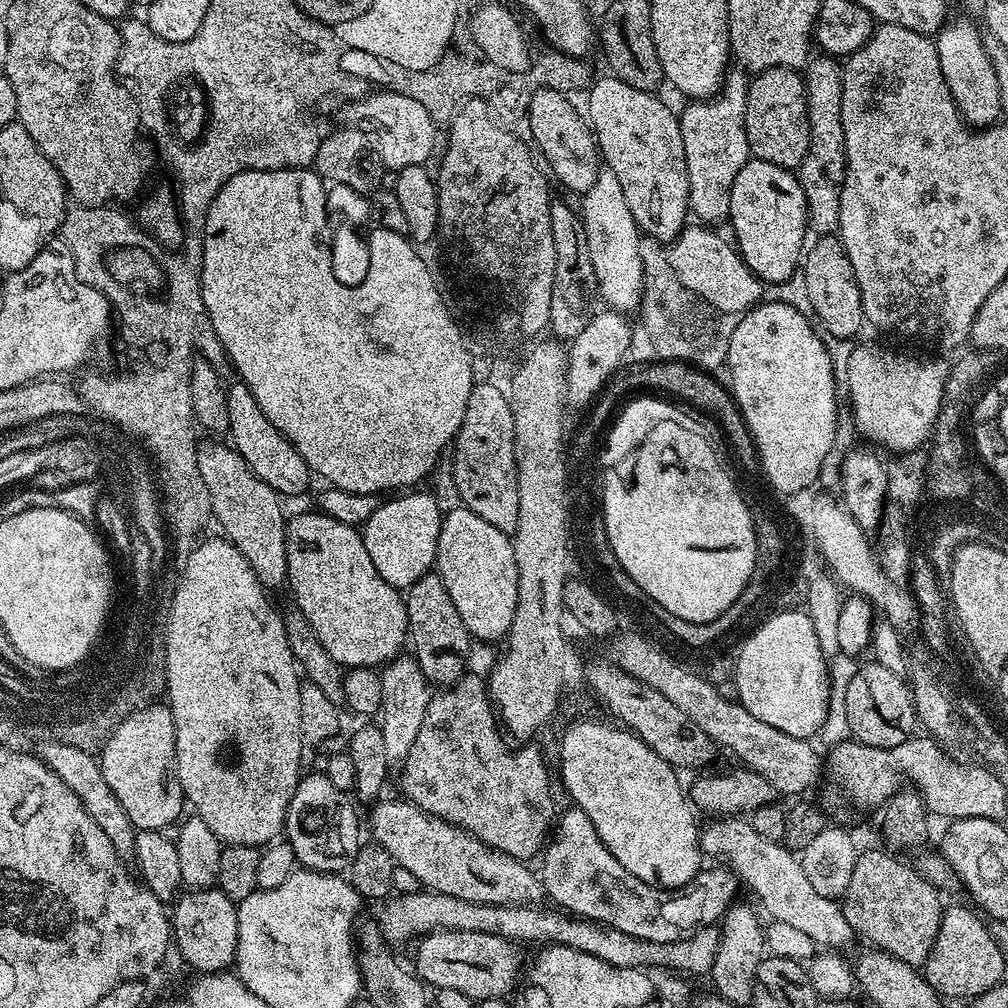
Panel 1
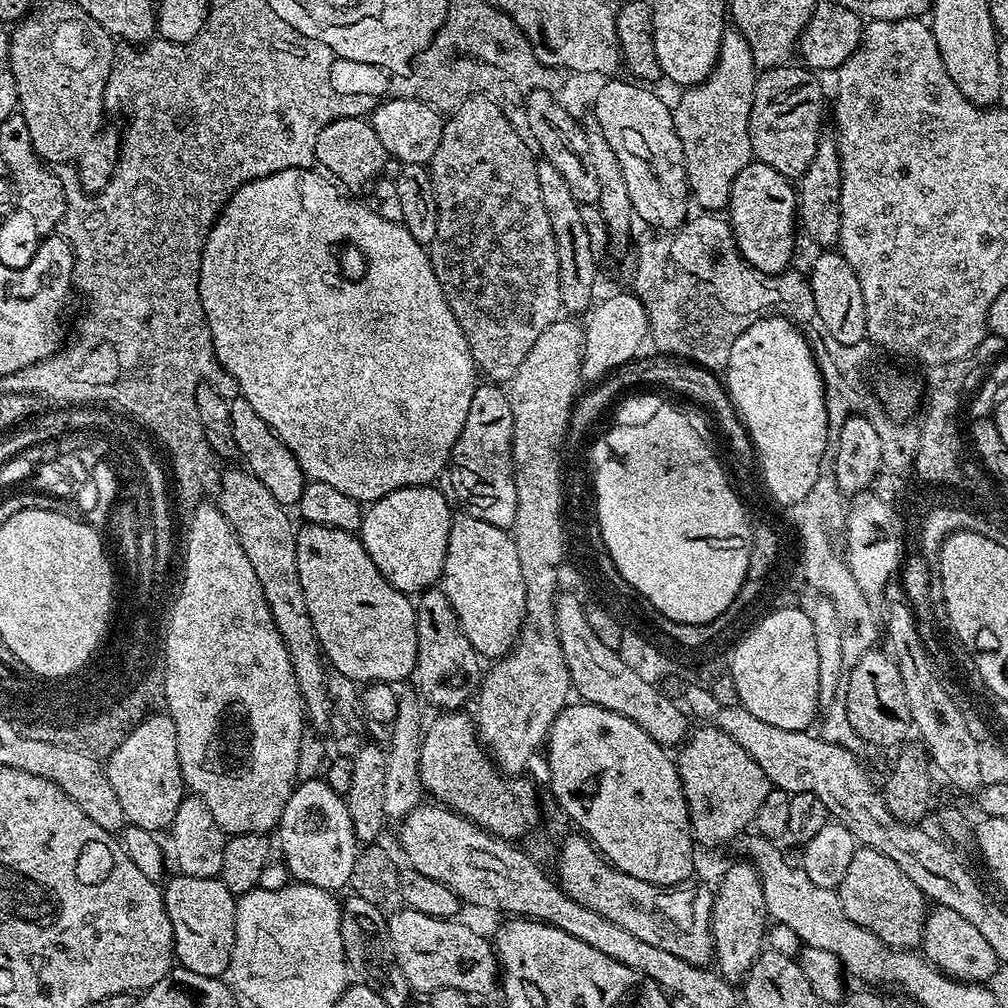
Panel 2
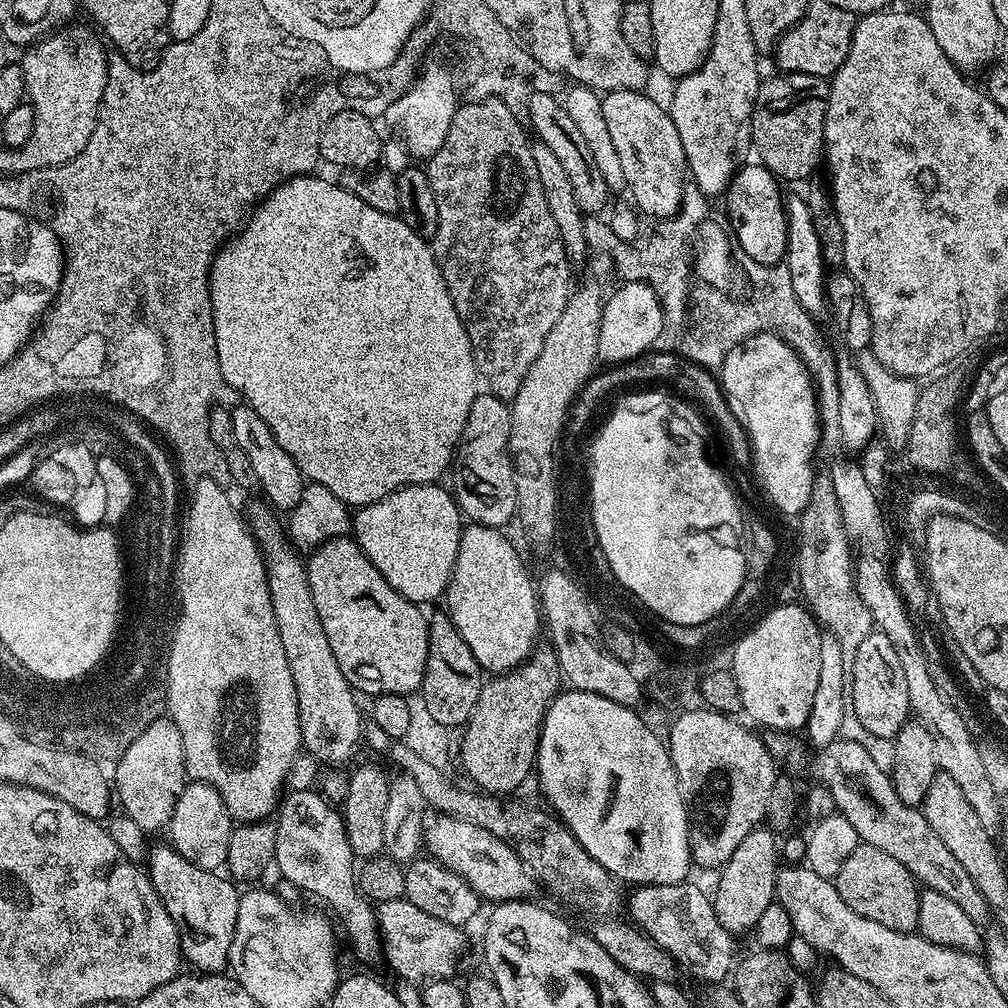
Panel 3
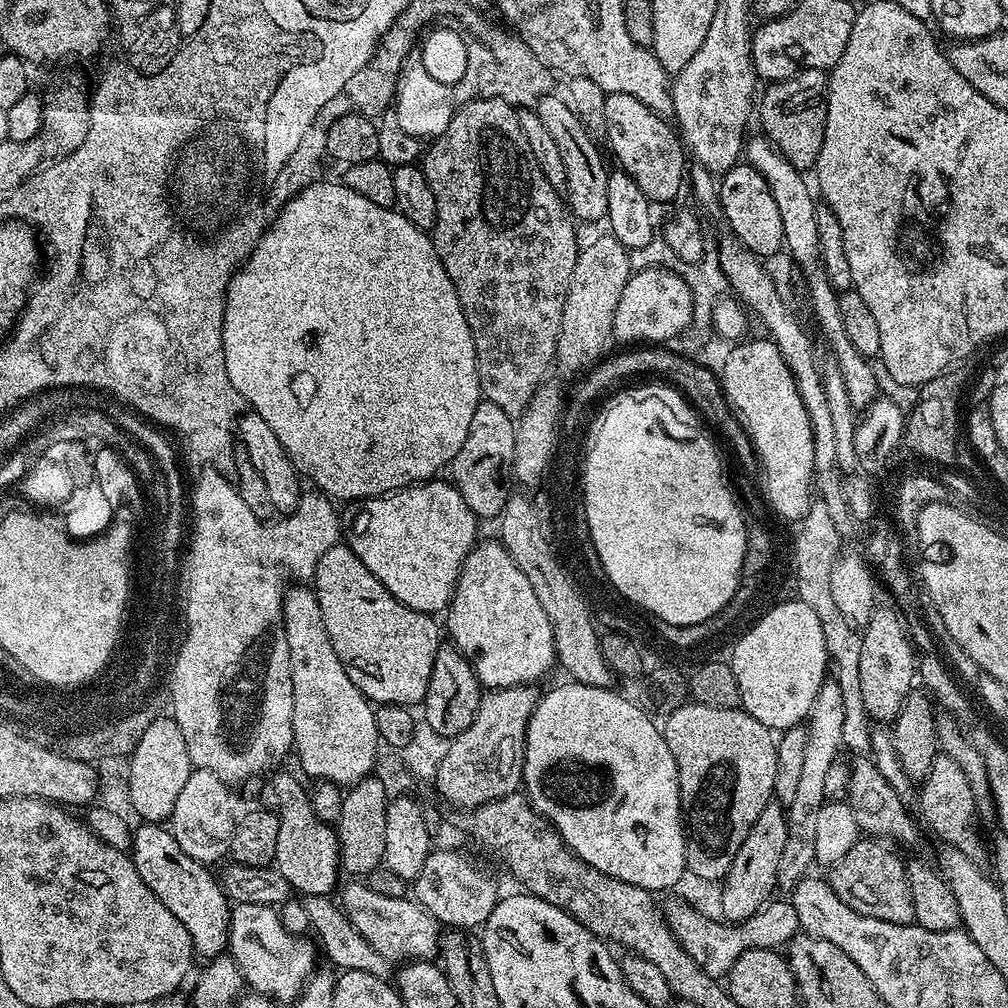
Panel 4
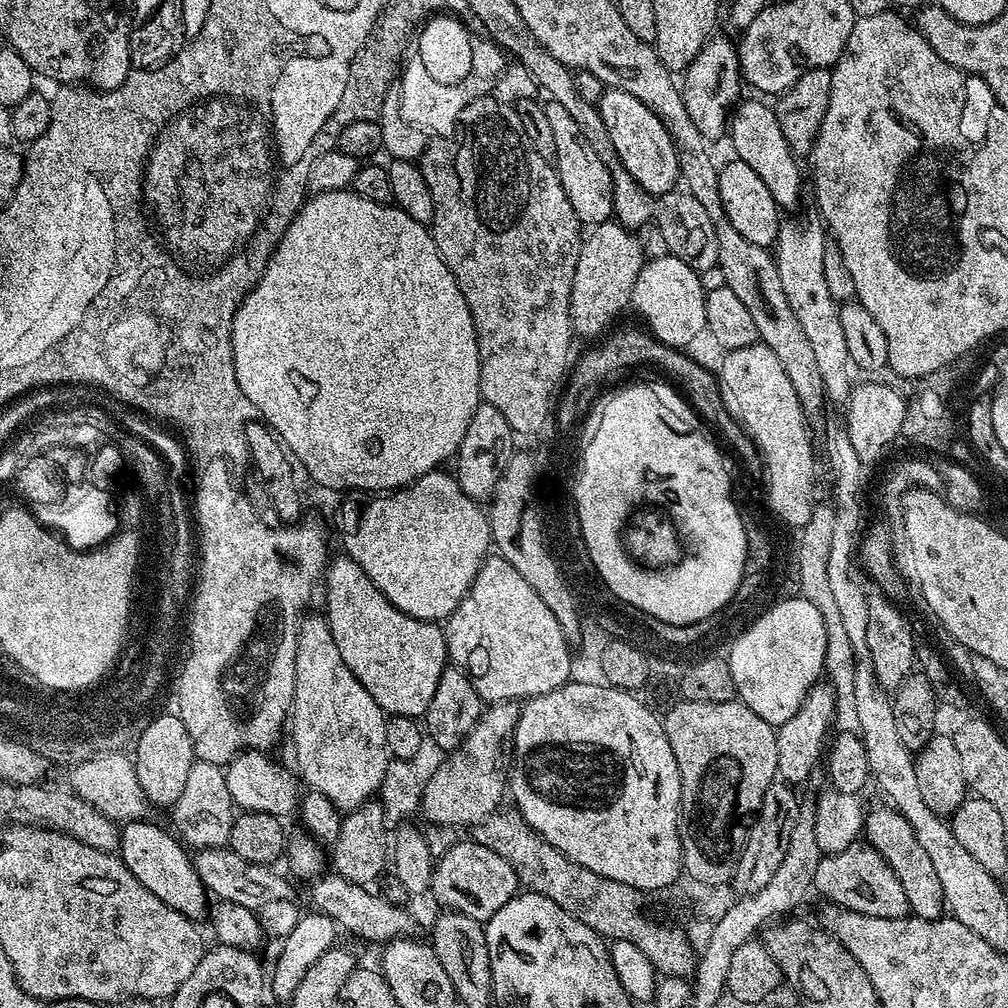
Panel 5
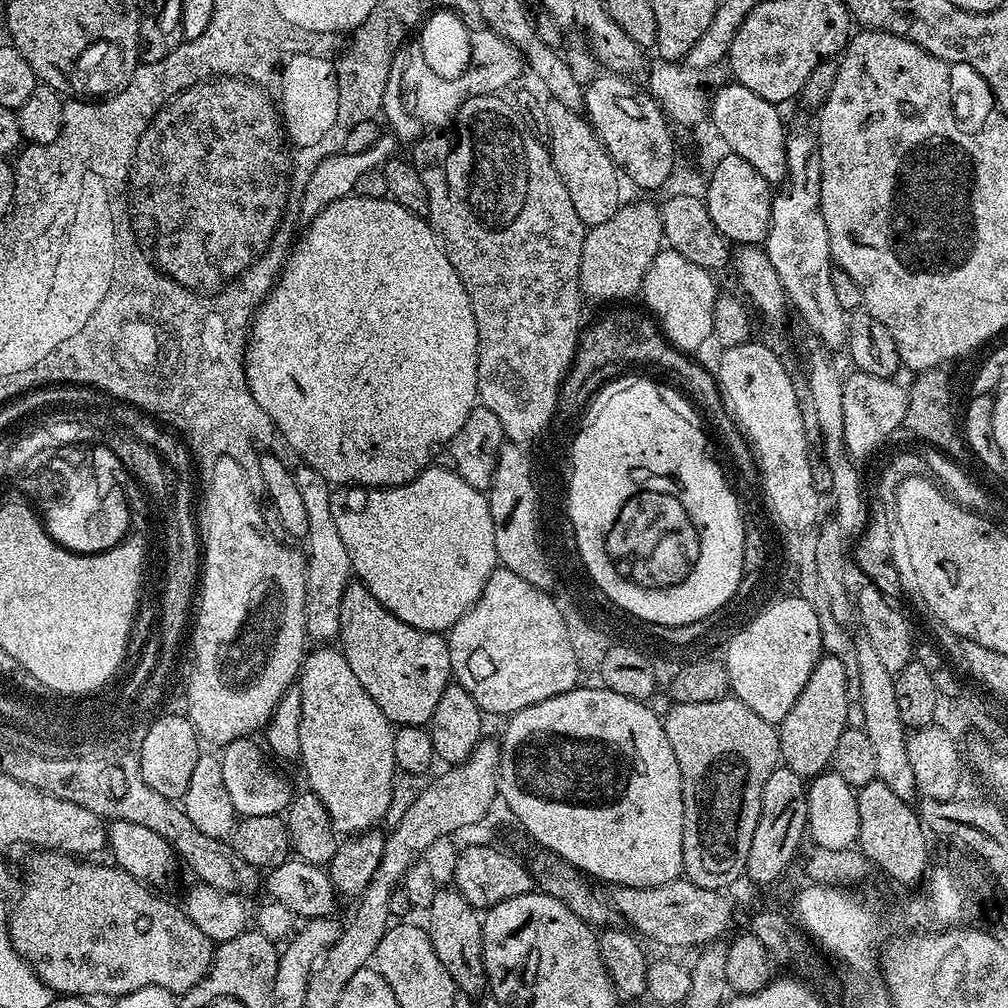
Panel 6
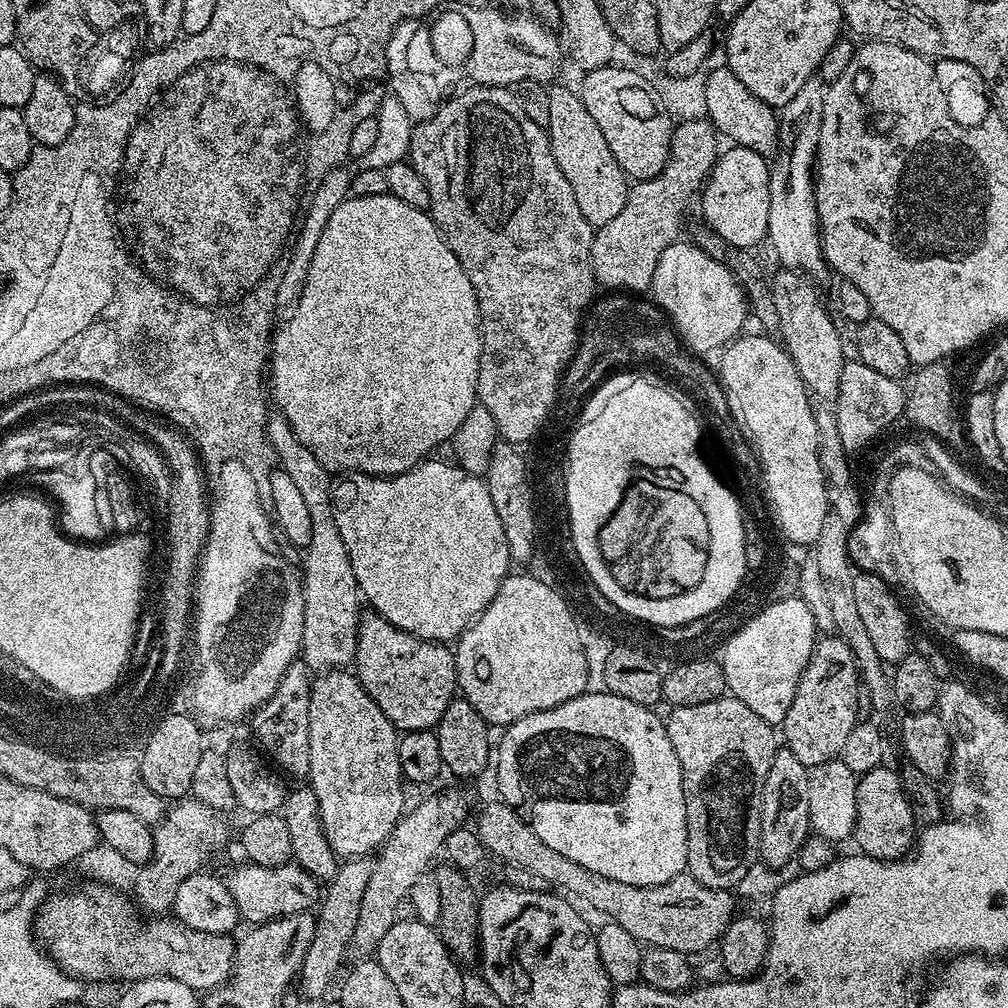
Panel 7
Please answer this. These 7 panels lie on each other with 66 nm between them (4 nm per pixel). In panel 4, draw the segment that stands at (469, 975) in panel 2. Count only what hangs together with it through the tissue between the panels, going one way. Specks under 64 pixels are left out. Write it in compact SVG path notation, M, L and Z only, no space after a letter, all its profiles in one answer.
M348 882L344 889L339 889L338 904L348 916L358 934L362 936L379 954L384 962L400 960L435 961L440 951L442 925L423 905L407 895L391 897L390 894L379 893L364 882Z

